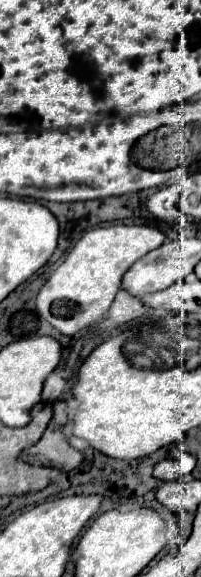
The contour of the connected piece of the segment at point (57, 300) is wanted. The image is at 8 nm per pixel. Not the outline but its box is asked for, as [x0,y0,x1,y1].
[37,226,165,336]

